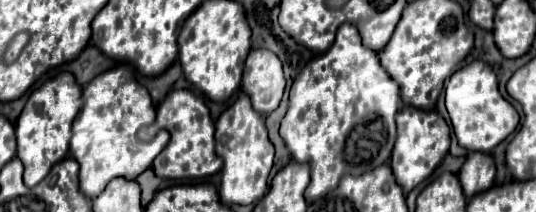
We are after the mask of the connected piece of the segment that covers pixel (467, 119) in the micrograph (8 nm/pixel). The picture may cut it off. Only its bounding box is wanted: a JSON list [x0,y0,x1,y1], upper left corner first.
[446,61,518,153]

